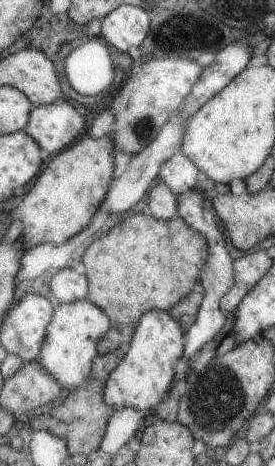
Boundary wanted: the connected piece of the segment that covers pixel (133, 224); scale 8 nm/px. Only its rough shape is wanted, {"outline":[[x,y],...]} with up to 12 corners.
{"outline":[[127,213],[81,256],[109,319],[97,353],[192,289],[206,241],[178,216]]}

